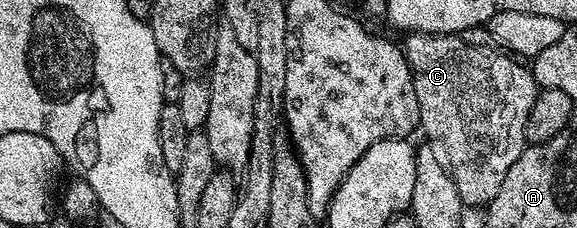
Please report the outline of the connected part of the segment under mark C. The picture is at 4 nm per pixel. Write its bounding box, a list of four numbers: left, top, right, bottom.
[404,33,539,206]

